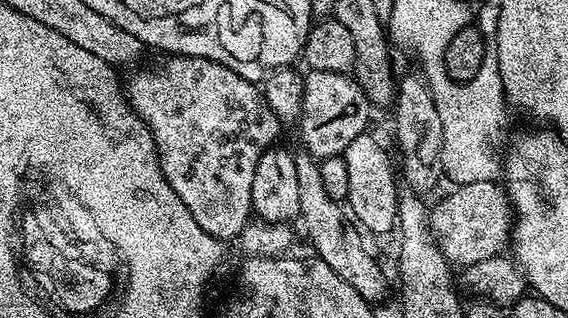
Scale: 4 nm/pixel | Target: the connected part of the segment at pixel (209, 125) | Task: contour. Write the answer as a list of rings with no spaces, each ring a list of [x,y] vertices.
[[[171,54],[156,72],[135,76],[126,81],[125,95],[131,109],[149,126],[155,149],[159,151],[159,165],[173,186],[173,194],[185,202],[197,226],[203,232],[224,242],[234,241],[252,219],[251,183],[261,154],[276,143],[281,121],[267,104],[258,83],[233,74],[226,64],[196,56]]]

